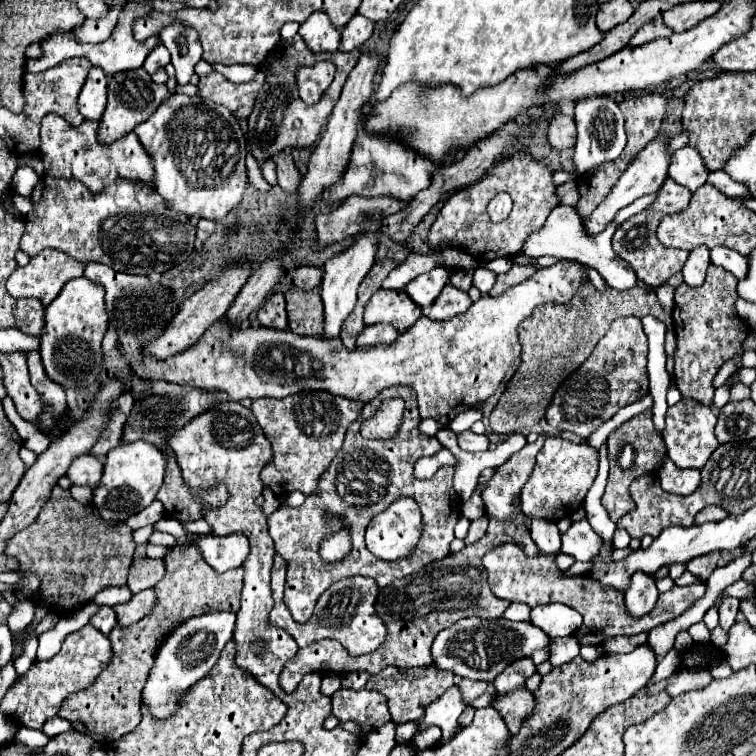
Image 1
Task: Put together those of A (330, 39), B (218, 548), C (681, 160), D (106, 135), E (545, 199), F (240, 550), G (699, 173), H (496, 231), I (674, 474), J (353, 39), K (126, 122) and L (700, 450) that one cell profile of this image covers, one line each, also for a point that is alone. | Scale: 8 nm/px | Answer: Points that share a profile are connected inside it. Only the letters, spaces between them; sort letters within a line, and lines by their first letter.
A
B F
C G
D K
E H
I
J
L

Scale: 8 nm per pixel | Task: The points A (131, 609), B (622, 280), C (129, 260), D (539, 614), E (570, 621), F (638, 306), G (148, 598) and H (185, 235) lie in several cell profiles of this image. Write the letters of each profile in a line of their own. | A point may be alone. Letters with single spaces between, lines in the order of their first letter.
A G
B
C H
D E
F

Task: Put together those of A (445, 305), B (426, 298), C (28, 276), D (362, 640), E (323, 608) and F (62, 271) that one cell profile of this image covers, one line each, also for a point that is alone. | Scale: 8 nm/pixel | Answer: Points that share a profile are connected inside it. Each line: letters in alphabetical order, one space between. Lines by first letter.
A
B
C F
D E

